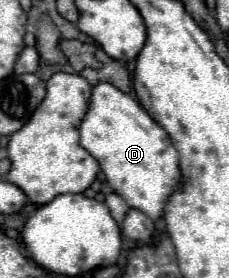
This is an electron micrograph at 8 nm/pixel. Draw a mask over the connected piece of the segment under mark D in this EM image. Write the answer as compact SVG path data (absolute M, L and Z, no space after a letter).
M110 82L92 86L88 110L80 124L80 144L100 162L110 188L148 218L162 216L164 202L176 188L180 178L178 154L166 130L130 94L118 90Z

